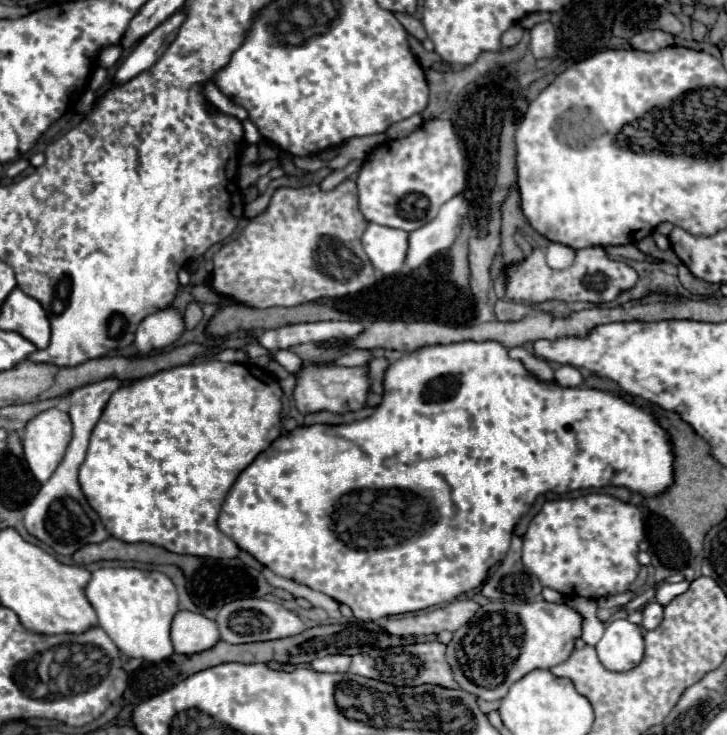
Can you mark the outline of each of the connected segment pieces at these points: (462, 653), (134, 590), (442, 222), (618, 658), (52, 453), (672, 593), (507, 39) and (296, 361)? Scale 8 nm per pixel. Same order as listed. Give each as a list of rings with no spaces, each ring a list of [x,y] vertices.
[[[545,600],[539,602],[489,602],[477,610],[477,614],[459,630],[453,632],[451,642],[445,650],[445,660],[451,666],[455,682],[475,694],[481,700],[501,700],[507,690],[521,680],[525,674],[537,668],[551,668],[565,662],[575,650],[575,640],[581,638],[583,614],[573,610],[567,604],[551,604]]]
[[[99,568],[91,574],[85,596],[95,608],[101,628],[123,654],[149,662],[161,662],[173,654],[169,626],[179,608],[175,584],[165,574],[139,568]]]
[[[455,196],[453,200],[445,202],[439,210],[439,214],[419,230],[413,230],[409,234],[409,250],[405,258],[405,266],[409,270],[415,270],[423,266],[431,256],[447,250],[459,230],[461,216],[465,212],[465,200],[461,196]]]
[[[625,618],[611,620],[595,646],[601,664],[611,672],[629,672],[643,658],[643,634],[637,624]]]
[[[49,408],[27,422],[23,436],[25,460],[39,482],[49,480],[55,472],[69,440],[71,420],[67,412]]]
[[[665,582],[665,584],[661,584],[661,586],[657,588],[655,598],[657,598],[657,602],[659,602],[661,606],[667,606],[673,598],[677,598],[679,594],[685,594],[687,590],[689,590],[689,582],[679,582],[679,584],[669,584],[669,582]]]
[[[513,24],[513,26],[505,32],[505,36],[501,36],[503,48],[513,48],[515,44],[519,44],[521,36],[523,36],[523,28],[521,28],[519,24]]]
[[[277,350],[277,352],[273,354],[273,358],[275,358],[289,374],[301,372],[301,368],[303,368],[303,364],[305,364],[293,350]]]

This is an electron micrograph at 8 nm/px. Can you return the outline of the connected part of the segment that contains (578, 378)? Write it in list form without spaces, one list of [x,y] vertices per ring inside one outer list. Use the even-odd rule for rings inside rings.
[[[561,366],[555,370],[555,380],[561,384],[561,386],[581,386],[583,382],[583,376],[577,368],[573,366]]]

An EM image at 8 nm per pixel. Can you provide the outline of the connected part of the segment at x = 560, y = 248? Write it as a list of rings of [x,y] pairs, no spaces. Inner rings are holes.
[[[549,244],[547,248],[547,264],[555,270],[563,270],[569,268],[575,260],[575,250],[565,246],[565,244]]]

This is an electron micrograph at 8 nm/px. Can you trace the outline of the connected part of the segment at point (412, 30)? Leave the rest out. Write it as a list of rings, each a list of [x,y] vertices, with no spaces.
[[[397,16],[397,20],[403,24],[403,28],[407,30],[407,34],[415,36],[419,42],[423,42],[427,38],[423,24],[415,16]]]

